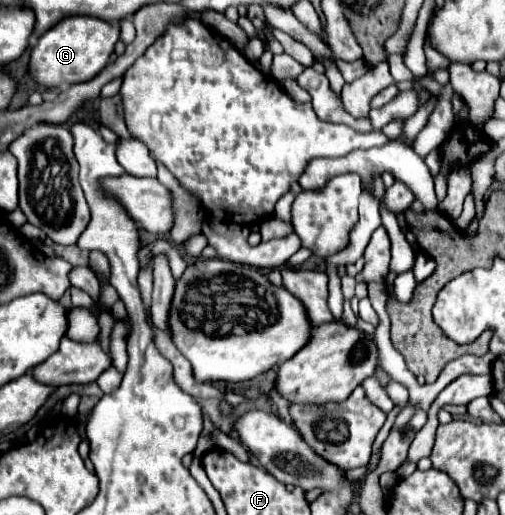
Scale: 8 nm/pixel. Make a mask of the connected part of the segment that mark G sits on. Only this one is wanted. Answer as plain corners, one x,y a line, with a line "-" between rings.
67,16
61,24
55,24
49,32
41,34
37,44
31,48
31,78
45,88
87,82
107,66
109,56
119,42
119,34
119,24
109,24
95,16

